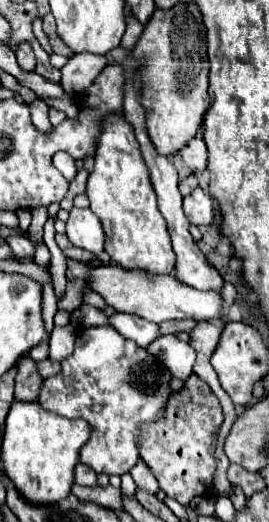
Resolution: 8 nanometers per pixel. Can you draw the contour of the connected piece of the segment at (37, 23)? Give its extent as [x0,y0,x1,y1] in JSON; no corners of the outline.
[33,17,53,55]

